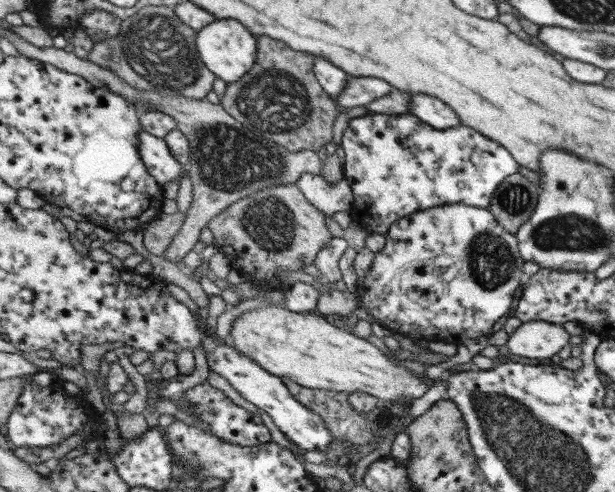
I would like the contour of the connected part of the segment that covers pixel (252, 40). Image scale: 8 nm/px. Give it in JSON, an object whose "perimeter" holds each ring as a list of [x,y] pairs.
{"perimeter":[[[215,20],[206,24],[197,33],[195,44],[203,64],[227,84],[238,81],[252,69],[257,58],[257,38],[241,22],[236,20]]]}

